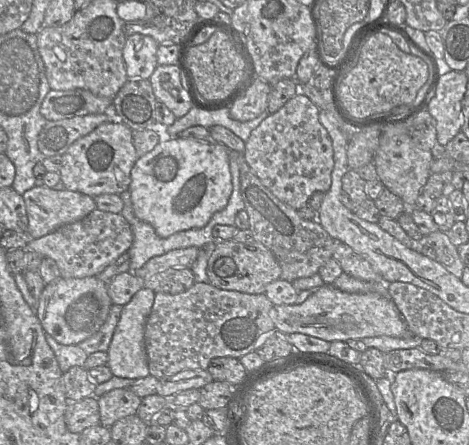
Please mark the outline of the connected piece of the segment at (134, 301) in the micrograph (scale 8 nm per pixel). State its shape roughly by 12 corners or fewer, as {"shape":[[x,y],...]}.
{"shape":[[154,291],[123,306],[107,351],[114,376],[150,375],[144,331]]}

